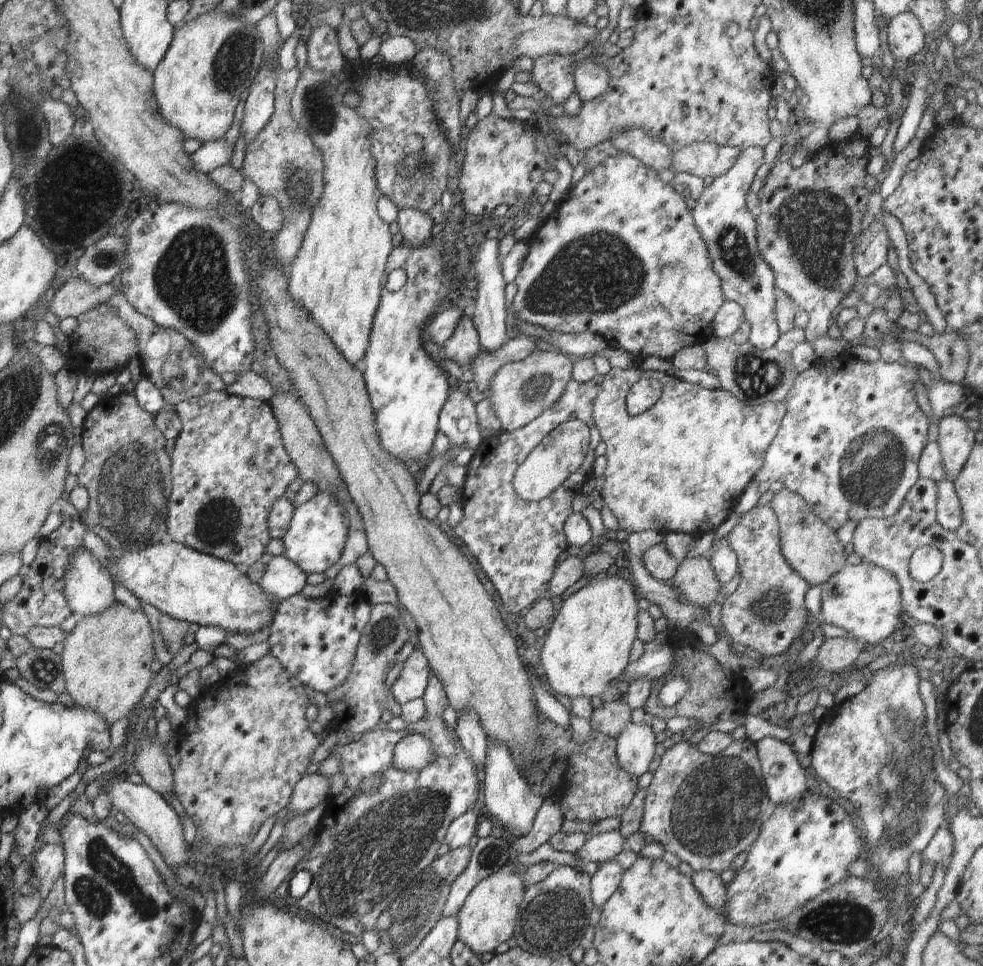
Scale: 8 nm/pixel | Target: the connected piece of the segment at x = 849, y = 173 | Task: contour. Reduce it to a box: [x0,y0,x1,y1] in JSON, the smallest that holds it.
[755,129,872,342]

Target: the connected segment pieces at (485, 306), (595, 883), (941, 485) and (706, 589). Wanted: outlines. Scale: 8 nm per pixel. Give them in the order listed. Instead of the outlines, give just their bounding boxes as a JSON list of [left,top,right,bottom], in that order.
[[471,238,507,353],[591,859,623,908],[936,481,962,532],[670,555,722,608]]

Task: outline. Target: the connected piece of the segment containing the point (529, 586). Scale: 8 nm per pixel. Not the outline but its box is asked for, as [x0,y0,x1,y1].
[454,374,605,614]

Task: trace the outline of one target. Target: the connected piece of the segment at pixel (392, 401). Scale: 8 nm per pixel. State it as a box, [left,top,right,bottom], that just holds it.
[361,238,454,465]

